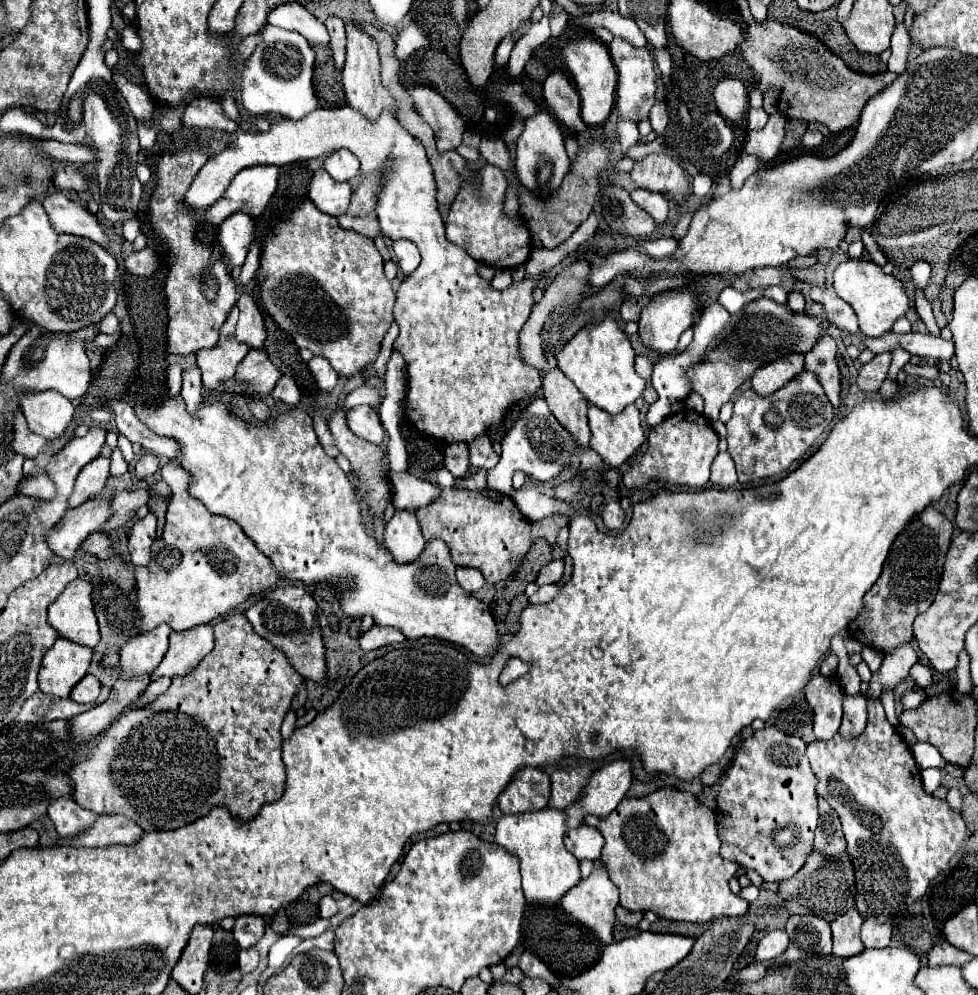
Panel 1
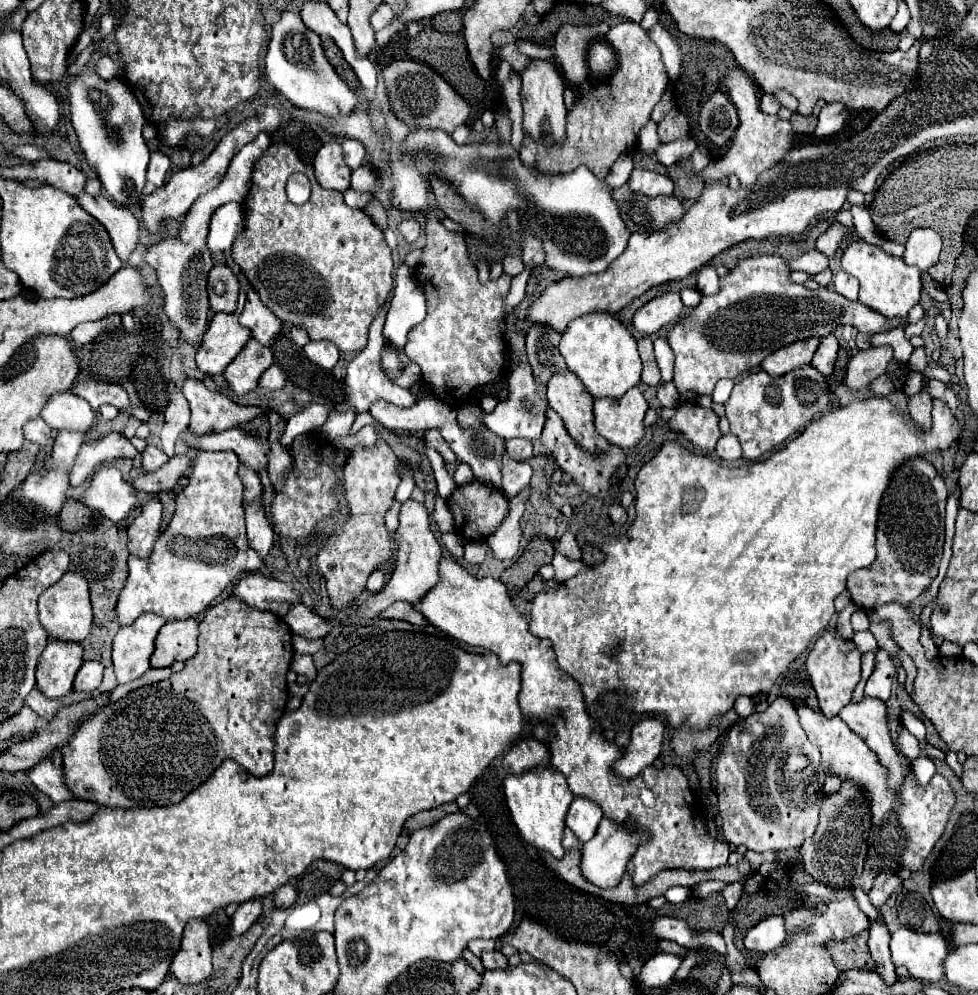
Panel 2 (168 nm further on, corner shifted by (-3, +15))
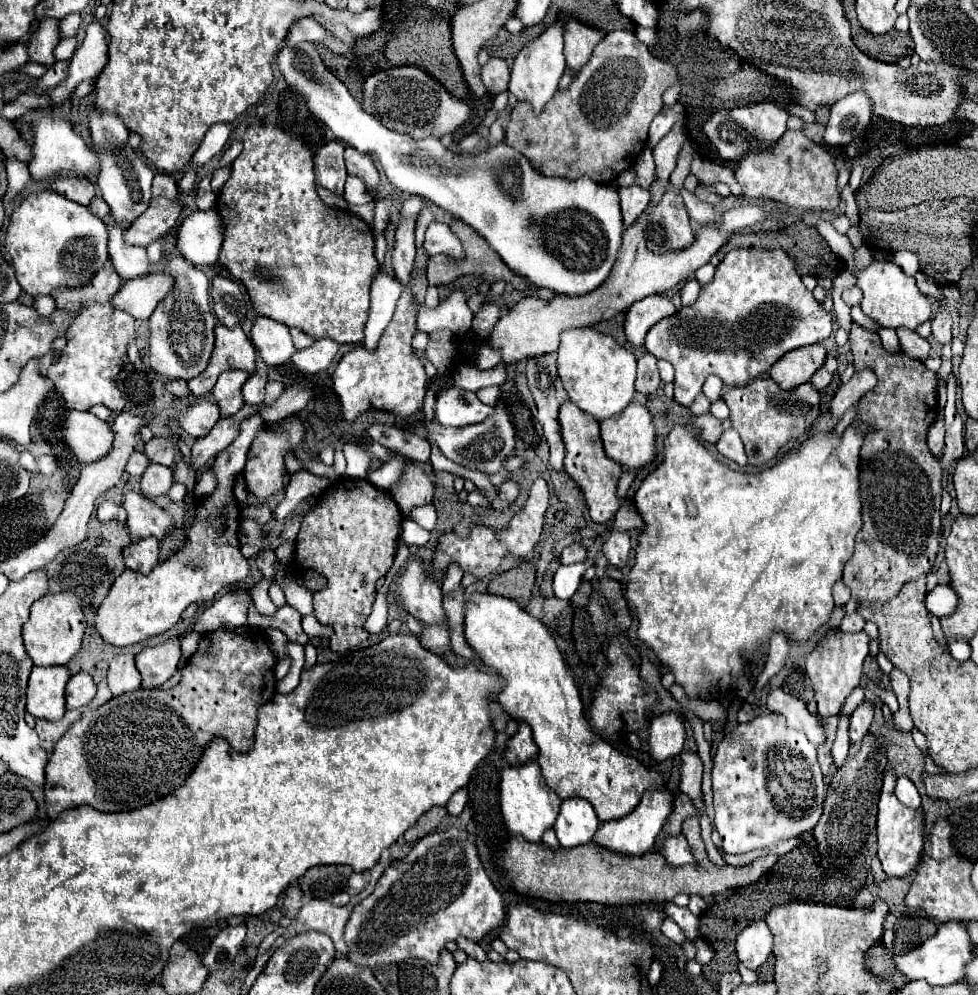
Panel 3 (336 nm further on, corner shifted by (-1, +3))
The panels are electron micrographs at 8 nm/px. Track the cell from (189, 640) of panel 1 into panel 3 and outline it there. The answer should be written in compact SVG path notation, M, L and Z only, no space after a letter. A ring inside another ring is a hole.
M177 638L161 642L157 646L147 646L137 654L137 668L143 676L143 688L161 686L175 672L181 660L181 644Z

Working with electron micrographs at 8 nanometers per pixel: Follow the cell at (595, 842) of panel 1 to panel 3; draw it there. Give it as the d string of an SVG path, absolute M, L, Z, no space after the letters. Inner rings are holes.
M581 798L565 800L553 824L553 830L557 832L557 838L563 848L575 848L581 844L589 844L597 828L599 828L599 818L593 806Z

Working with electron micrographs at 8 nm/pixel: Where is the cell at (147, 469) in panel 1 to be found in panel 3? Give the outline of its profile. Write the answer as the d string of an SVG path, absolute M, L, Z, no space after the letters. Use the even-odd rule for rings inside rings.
M149 462L147 470L141 476L141 490L145 496L165 496L169 492L173 484L173 470L163 466L163 464L155 464Z

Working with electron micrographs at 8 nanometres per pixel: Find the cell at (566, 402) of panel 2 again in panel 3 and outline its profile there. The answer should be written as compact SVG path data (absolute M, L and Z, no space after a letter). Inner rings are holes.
M571 400L563 402L559 408L559 426L565 444L565 472L581 486L587 498L591 520L597 524L605 524L617 514L621 506L615 494L617 480L621 476L621 464L607 458L607 454L603 452L603 444L599 438L599 422L593 420L593 416L581 412Z

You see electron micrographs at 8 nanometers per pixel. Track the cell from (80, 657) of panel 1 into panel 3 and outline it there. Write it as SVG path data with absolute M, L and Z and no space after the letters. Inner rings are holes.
M35 666L27 686L27 712L45 720L61 718L65 714L65 686L69 678L67 666Z

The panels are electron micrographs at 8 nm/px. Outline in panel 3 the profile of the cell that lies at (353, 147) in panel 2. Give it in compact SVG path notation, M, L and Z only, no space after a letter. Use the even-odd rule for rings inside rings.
M345 148L345 164L351 176L359 176L367 182L369 190L377 190L379 186L379 170L369 154L361 154L355 148Z

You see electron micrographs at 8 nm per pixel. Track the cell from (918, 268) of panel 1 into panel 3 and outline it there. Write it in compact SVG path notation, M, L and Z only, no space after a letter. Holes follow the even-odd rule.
M903 250L903 252L895 252L889 256L891 262L895 262L899 268L903 268L909 276L915 276L919 272L919 258L915 252Z

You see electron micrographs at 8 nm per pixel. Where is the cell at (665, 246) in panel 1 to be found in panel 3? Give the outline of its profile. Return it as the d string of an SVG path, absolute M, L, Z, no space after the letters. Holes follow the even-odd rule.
M303 42L301 48L281 48L277 68L287 88L307 100L309 114L325 124L337 140L363 154L375 154L397 190L423 196L469 224L517 274L569 296L587 294L609 276L623 234L617 188L597 184L589 176L569 180L535 172L527 158L505 142L481 154L455 154L435 136L417 142L413 136L387 130L325 68L311 42Z

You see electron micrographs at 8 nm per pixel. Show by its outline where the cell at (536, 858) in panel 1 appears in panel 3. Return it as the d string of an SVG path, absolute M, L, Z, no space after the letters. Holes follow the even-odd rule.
M531 760L527 764L521 766L507 766L501 772L501 814L505 820L505 826L509 828L509 832L523 836L529 842L541 842L543 832L549 830L559 814L561 808L561 798L557 796L557 792L553 792L547 784L545 778L541 774L541 768L537 764L537 760Z

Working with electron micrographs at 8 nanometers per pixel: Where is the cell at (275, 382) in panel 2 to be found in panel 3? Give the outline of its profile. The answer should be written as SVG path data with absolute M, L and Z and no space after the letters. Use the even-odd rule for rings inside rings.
M253 374L243 388L243 398L247 404L263 404L265 400L265 386L267 386L267 378Z

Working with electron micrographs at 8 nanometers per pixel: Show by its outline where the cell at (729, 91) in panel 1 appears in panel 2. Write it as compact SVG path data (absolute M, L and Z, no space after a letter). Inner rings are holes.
M737 68L737 70L729 72L729 76L725 78L723 84L725 84L727 96L733 100L733 104L739 110L739 122L741 124L735 130L735 138L731 140L731 146L725 152L725 156L719 158L717 162L711 162L703 170L703 178L705 180L721 180L721 178L727 178L729 174L735 174L743 188L751 188L757 182L757 176L761 172L783 162L787 152L793 148L795 132L793 132L793 126L791 126L791 120L781 120L777 116L769 116L769 114L763 114L759 110L753 80L747 76L745 70Z

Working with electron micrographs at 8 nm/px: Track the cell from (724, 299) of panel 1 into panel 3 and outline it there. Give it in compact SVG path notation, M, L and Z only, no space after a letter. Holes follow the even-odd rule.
M851 286L851 288L843 290L843 302L849 304L849 306L857 306L861 302L861 298L863 298L863 294L857 286Z

